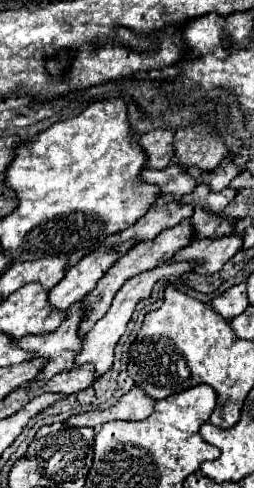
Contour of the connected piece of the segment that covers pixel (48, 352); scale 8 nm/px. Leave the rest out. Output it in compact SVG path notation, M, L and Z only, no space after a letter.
M84 300L70 306L68 316L62 320L58 330L46 332L46 334L32 334L32 336L16 340L16 344L22 346L24 350L50 360L44 366L44 370L38 374L38 378L32 380L30 384L42 384L48 378L52 378L54 374L74 368L76 356L80 354L82 342L84 342L84 336L78 334L78 328L80 328L80 322L84 316L82 302Z

